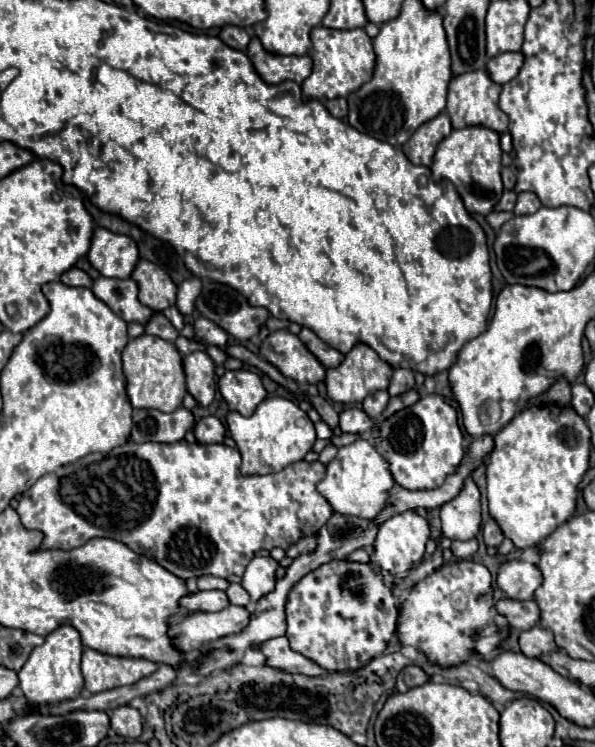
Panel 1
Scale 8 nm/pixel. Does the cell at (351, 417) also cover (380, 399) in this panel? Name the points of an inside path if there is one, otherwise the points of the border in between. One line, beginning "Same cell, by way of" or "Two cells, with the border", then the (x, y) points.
Two cells, with the border (360, 405), (364, 409), (364, 412), (366, 412), (366, 414), (368, 414), (368, 416), (374, 422)

